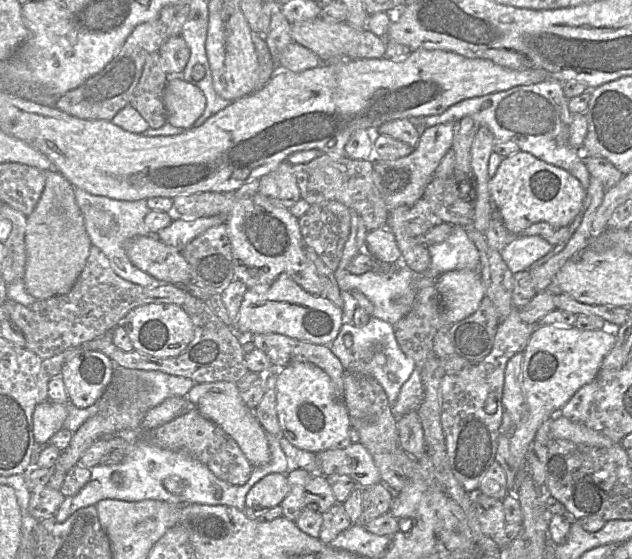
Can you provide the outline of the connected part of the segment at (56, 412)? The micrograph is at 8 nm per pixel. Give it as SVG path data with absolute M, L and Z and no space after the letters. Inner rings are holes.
M50 400L37 405L33 413L33 434L37 444L47 444L51 437L63 428L67 417L65 404Z

